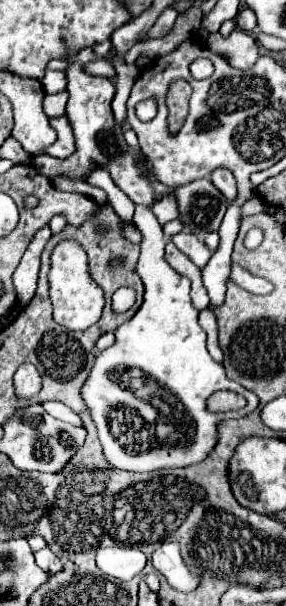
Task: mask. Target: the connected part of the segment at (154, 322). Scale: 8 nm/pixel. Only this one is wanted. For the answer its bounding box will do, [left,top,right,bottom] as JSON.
[83,206,259,472]

